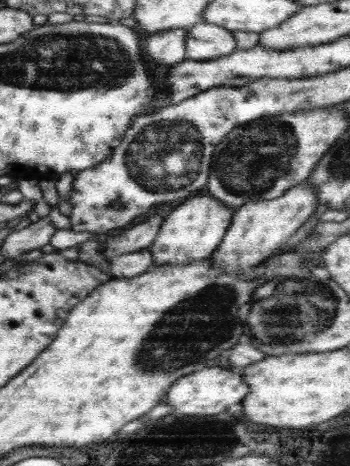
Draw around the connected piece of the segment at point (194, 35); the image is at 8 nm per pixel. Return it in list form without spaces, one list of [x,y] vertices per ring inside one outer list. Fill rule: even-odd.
[[[202,20],[186,30],[184,55],[187,59],[214,59],[229,54],[235,48],[231,33],[220,26]]]

